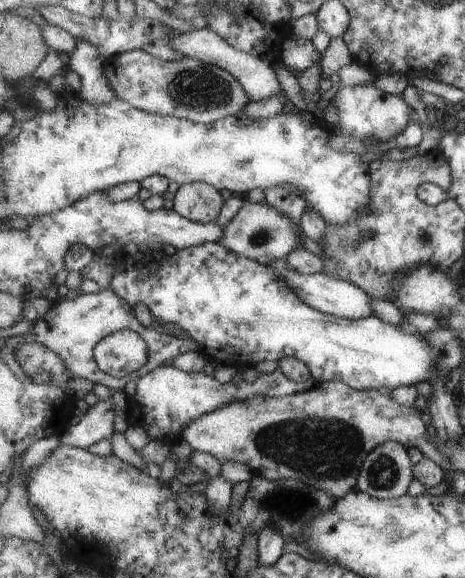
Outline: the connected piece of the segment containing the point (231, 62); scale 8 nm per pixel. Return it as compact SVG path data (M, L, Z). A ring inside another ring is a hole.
M208 27L193 29L188 32L172 30L169 33L169 37L171 48L181 53L184 57L196 58L204 63L232 72L232 75L235 75L236 79L243 83L244 89L251 97L252 102L259 102L261 99L268 99L282 92L282 85L278 81L278 75L276 75L276 71L272 68L271 62L266 61L260 56L255 56L232 47L232 44L228 43L226 38L223 38L219 33Z

